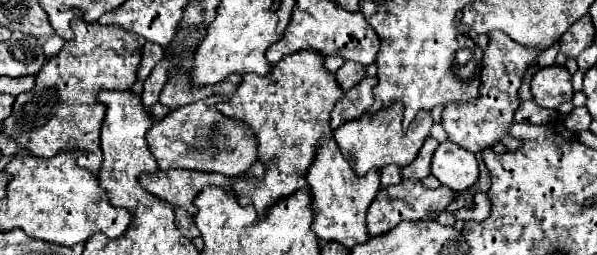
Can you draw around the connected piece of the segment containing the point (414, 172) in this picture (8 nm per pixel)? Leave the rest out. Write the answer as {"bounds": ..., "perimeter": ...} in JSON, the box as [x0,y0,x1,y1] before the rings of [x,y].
{"bounds":[401,136,439,180],"perimeter":[[[429,136],[425,140],[423,148],[419,150],[417,158],[409,166],[403,168],[403,172],[401,172],[403,178],[409,178],[409,180],[423,180],[423,178],[427,178],[431,174],[431,158],[433,158],[433,152],[435,152],[437,146],[439,146],[439,142]]]}

